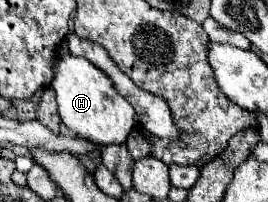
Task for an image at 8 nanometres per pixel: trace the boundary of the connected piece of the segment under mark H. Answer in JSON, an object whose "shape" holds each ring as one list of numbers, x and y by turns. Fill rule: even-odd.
{"shape":[[72,55,60,57,60,61,56,63,56,75,52,87,56,91,56,103,62,123,78,137,84,137,98,145,124,143,130,131,140,125,138,113,118,93,114,83,110,83,110,77,98,67,94,67,94,63,82,57]]}

